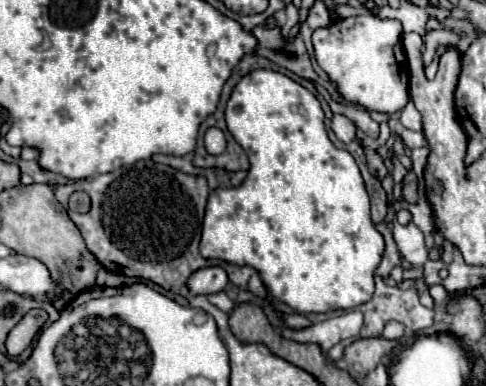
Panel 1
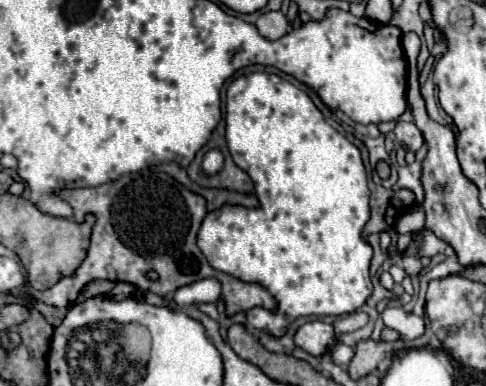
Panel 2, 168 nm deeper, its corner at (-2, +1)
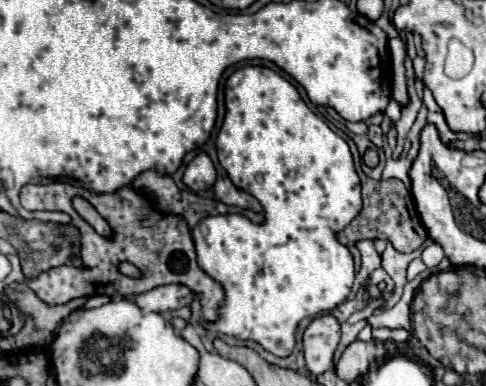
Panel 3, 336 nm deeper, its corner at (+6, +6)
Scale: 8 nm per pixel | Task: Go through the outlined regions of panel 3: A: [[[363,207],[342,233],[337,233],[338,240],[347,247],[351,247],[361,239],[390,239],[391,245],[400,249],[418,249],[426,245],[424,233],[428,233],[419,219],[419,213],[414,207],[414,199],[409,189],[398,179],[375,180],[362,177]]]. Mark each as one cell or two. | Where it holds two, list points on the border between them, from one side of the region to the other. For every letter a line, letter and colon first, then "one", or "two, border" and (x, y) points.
A: one

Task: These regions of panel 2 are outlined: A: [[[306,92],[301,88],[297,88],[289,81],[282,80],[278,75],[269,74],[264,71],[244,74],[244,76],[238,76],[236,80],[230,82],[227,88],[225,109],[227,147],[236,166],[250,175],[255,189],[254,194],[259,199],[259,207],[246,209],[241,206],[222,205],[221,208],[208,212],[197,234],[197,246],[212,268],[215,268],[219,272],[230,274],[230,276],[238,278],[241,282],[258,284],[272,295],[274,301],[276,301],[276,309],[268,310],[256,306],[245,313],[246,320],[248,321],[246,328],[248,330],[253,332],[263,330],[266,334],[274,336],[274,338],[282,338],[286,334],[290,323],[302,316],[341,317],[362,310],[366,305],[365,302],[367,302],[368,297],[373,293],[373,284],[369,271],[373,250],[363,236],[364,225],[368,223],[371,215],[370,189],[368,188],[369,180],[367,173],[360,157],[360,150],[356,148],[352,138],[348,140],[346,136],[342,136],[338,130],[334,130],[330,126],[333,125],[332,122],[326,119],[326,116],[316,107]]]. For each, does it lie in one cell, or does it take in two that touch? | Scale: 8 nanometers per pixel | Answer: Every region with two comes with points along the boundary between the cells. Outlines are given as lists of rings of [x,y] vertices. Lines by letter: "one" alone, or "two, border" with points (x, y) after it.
A: one

